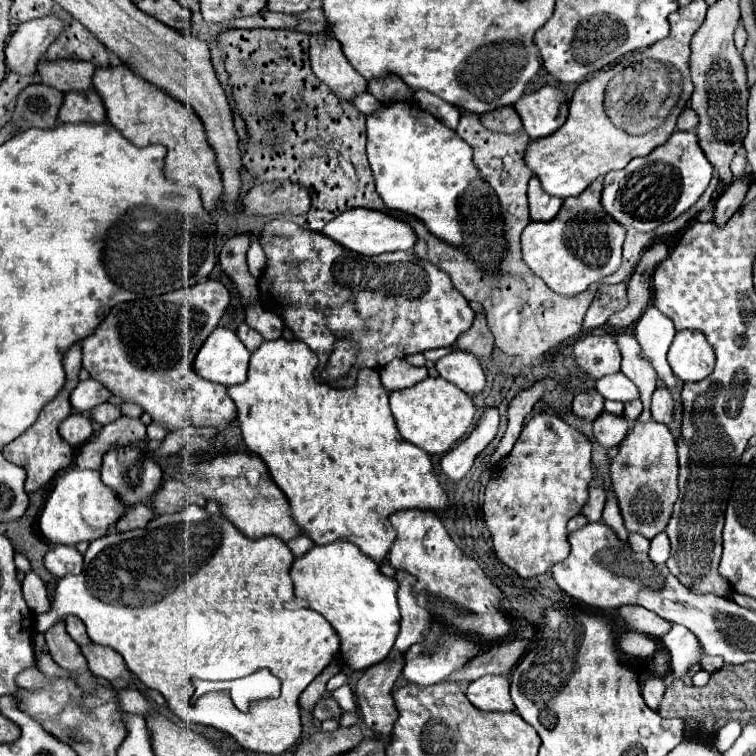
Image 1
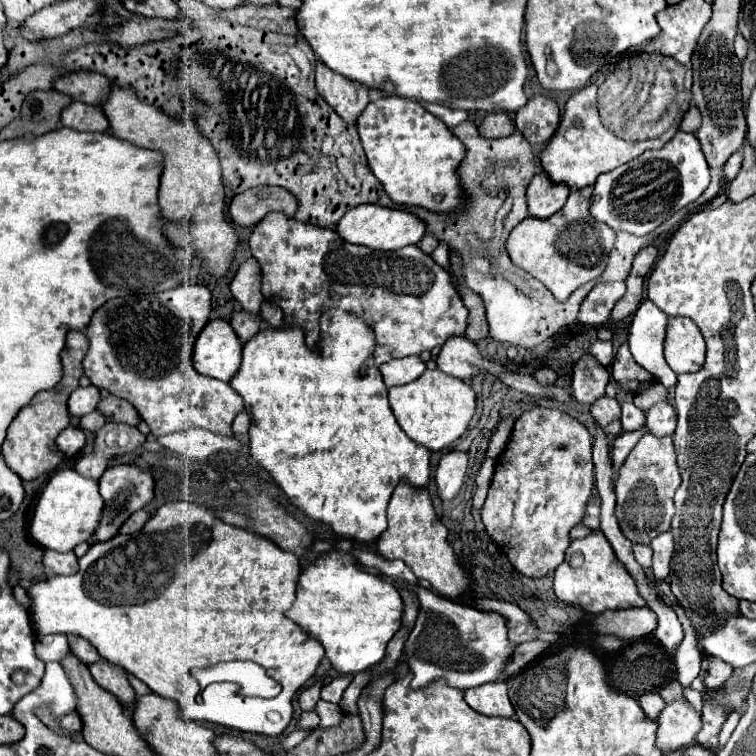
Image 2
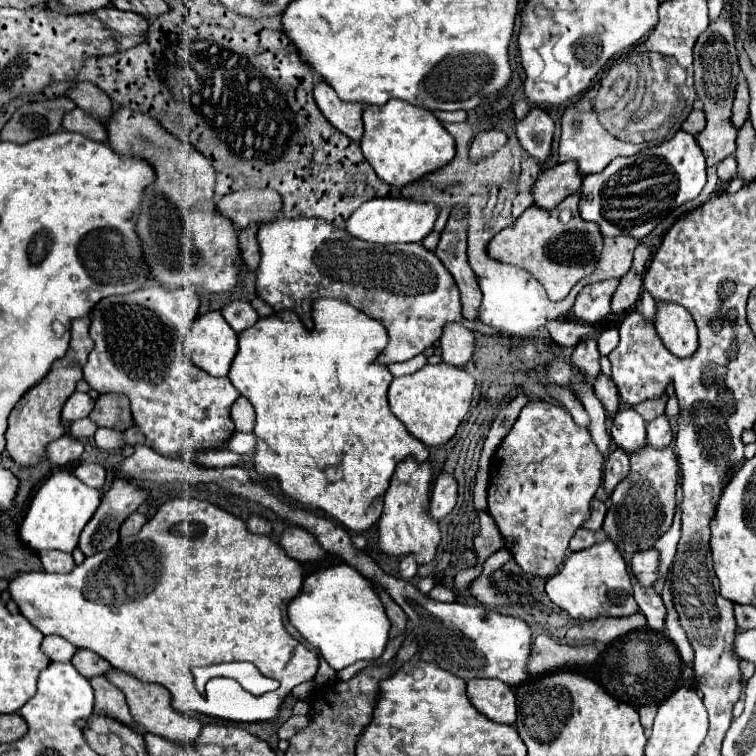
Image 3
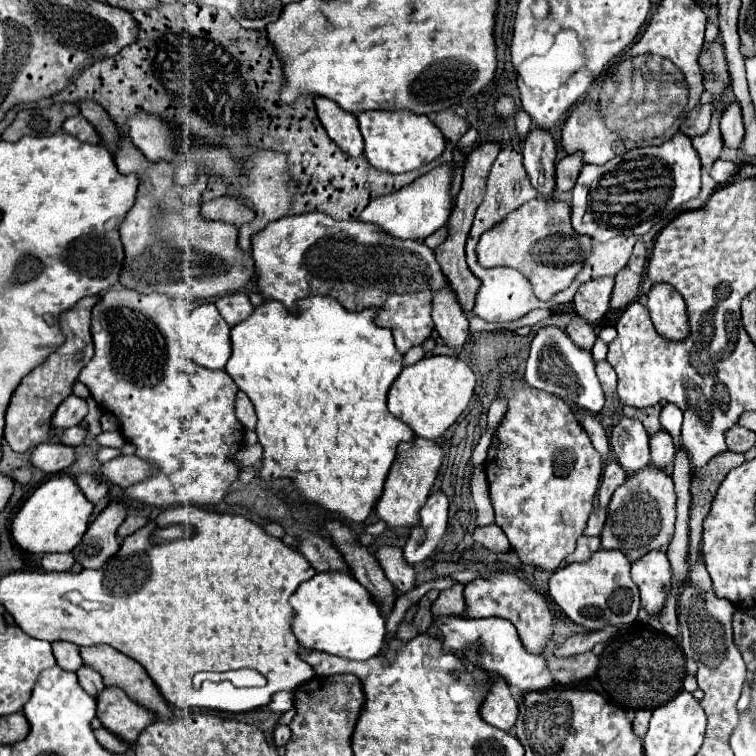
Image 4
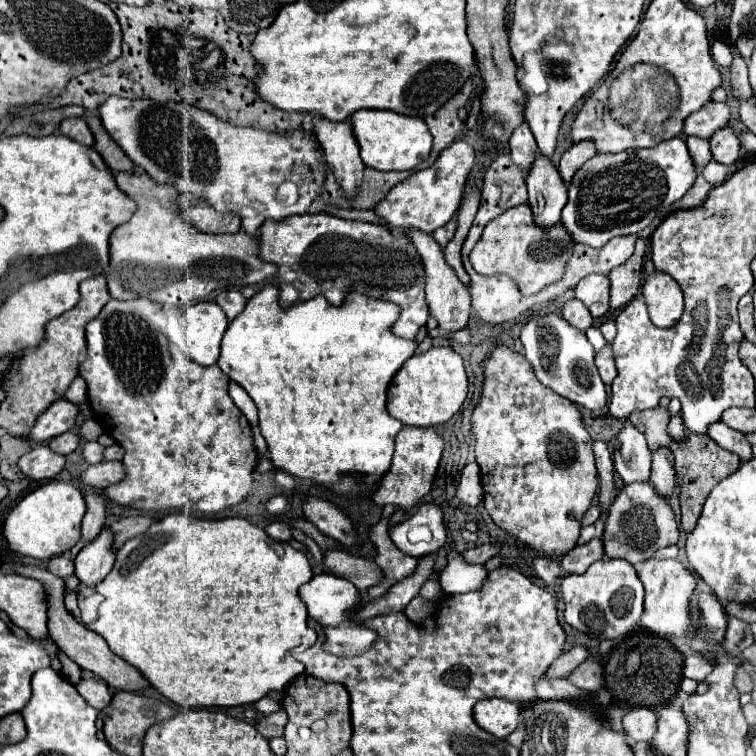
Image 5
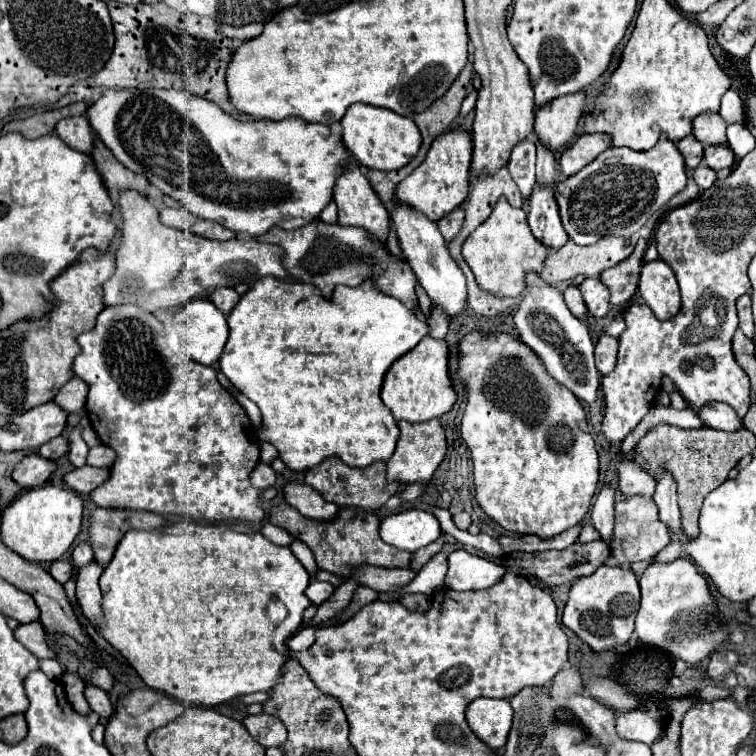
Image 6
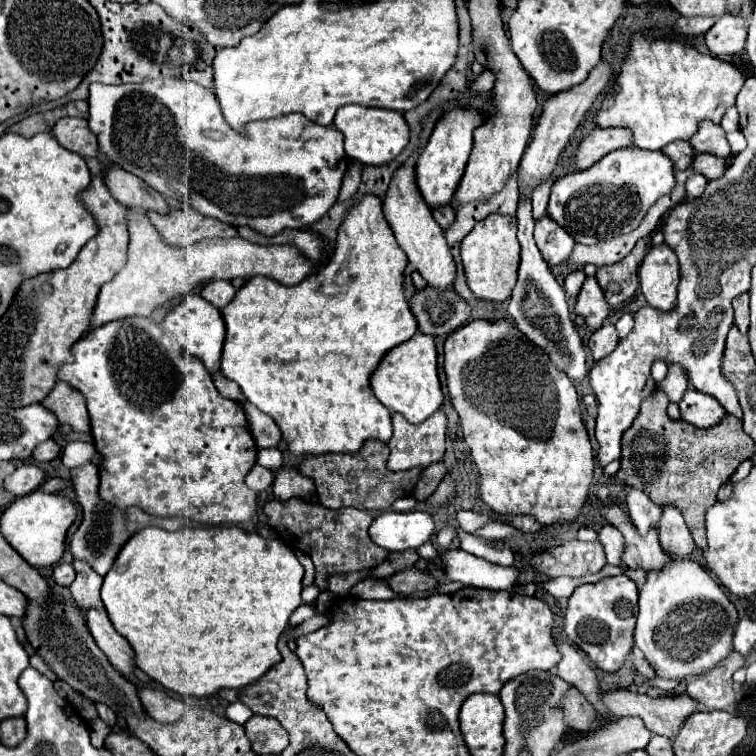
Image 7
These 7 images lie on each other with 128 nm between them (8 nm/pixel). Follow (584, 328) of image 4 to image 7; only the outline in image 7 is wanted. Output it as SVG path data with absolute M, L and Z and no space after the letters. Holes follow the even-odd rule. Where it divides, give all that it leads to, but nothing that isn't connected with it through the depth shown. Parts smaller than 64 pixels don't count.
M570 272L570 274L566 276L564 288L566 288L566 294L568 294L570 300L576 300L576 296L578 296L584 280L586 280L586 274L584 274L584 272Z

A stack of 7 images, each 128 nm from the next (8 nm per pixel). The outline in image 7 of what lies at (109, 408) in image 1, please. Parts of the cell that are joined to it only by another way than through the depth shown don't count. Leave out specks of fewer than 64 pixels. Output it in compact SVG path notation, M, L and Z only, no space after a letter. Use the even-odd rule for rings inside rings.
M46 440L40 446L36 446L36 450L32 452L32 458L36 462L50 462L60 454L60 446L54 440Z

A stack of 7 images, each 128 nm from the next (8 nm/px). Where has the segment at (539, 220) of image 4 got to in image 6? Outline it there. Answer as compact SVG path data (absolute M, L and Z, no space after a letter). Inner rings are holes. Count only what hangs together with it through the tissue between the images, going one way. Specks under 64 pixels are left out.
M506 200L496 204L490 218L484 224L480 224L462 246L462 256L474 272L478 286L498 296L524 294L528 270L540 274L548 252L550 248L544 248L544 244L540 244L540 240L532 236L526 224L526 212L522 208L508 206Z

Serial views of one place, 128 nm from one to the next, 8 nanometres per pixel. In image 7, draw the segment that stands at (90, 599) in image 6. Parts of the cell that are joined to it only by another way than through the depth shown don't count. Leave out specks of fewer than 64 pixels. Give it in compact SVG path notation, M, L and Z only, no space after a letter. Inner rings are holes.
M88 608L86 610L86 622L88 628L96 640L96 644L102 648L102 652L108 656L112 666L122 672L126 678L134 680L134 658L130 644L114 630L108 614L104 608Z

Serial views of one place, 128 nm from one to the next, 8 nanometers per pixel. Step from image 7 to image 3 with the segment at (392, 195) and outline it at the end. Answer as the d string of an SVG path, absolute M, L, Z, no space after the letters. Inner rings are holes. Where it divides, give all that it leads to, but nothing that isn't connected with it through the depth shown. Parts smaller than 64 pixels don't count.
M450 322L444 328L440 338L442 348L442 362L452 364L456 368L464 368L474 354L474 334L466 330L458 322Z

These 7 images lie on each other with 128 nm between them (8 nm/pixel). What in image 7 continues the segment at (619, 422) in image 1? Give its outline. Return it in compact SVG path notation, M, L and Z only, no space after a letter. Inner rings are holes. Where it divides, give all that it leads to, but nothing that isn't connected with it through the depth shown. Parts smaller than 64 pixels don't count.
M604 324L600 330L596 330L588 342L590 350L592 350L592 356L594 360L602 360L604 356L612 354L616 344L618 344L618 334L616 334L616 328L612 324Z

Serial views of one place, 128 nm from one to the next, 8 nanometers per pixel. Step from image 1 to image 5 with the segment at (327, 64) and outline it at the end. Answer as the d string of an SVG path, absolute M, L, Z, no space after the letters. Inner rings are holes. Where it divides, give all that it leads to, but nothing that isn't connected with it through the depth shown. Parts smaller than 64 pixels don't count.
M316 116L314 132L344 194L354 194L362 182L364 162L360 160L360 146L356 144L356 136L352 136L352 126L348 122L332 124L330 120L320 120L320 116Z

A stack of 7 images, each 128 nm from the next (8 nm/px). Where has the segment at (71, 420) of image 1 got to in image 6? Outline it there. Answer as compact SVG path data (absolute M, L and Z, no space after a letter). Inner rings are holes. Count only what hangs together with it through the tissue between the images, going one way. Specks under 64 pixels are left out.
M28 454L20 464L16 464L12 478L24 488L34 488L42 486L52 476L54 470L56 462L44 460L40 454Z

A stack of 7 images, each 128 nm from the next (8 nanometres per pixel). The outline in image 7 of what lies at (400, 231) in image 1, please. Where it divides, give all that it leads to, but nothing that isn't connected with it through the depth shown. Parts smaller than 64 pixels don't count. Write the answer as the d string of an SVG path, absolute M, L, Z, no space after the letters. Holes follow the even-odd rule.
M454 108L446 112L434 126L428 144L418 156L416 162L416 184L418 190L428 204L428 208L438 208L438 206L448 206L454 198L454 192L462 180L470 150L472 150L472 132L482 124L486 116L468 108Z

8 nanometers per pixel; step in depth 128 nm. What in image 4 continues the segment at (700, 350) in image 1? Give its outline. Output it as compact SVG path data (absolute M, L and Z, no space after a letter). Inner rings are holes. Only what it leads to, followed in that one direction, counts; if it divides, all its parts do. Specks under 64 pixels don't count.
M656 284L648 292L648 310L654 328L666 340L684 340L690 336L690 324L684 298L668 284Z

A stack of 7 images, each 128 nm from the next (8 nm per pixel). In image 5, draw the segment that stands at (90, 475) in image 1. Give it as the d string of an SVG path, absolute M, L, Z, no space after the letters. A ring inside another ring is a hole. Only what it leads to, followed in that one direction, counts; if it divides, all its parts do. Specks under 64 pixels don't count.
M50 480L24 496L4 520L4 538L8 546L24 556L38 560L48 560L56 554L70 552L70 548L80 540L80 524L86 514L86 502L82 492L68 482Z

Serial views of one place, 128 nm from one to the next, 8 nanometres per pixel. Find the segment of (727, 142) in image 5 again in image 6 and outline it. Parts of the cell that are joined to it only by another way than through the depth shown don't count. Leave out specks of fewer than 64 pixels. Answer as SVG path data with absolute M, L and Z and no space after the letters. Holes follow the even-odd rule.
M716 144L716 146L708 146L704 150L704 162L710 168L714 168L716 172L724 170L724 168L732 168L734 160L736 160L736 156L728 144Z

